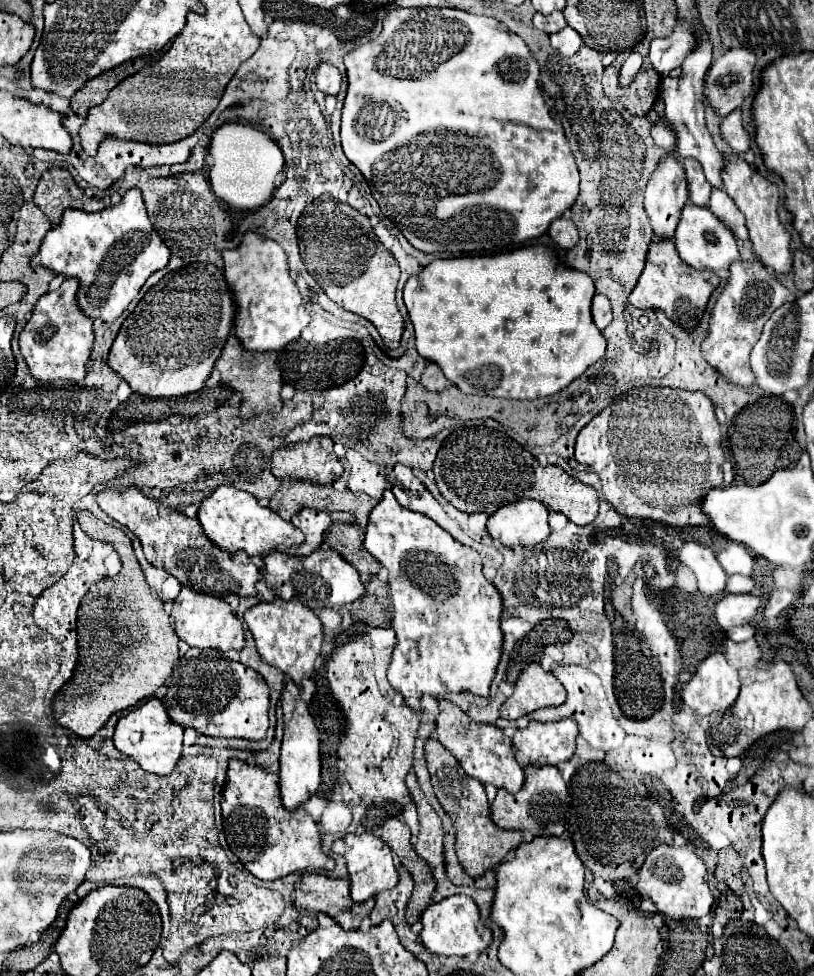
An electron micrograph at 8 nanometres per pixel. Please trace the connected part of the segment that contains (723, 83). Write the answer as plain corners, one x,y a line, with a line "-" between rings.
729,49
713,63
707,75
705,95
719,117
727,117
753,93
755,65
757,57
747,49

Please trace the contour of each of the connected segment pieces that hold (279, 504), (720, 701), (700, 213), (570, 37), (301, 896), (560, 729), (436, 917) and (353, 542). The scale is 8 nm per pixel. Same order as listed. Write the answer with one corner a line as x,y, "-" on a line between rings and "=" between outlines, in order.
283,479
279,491
271,497
269,509
279,513
285,521
291,521
291,517
303,507
313,507
313,483
=
723,653
709,655
685,685
681,697
699,715
723,711
739,695
739,675
=
685,203
685,209
681,209
681,221
677,223
677,233
675,233
675,247
679,257
695,267
695,269
711,269
711,271
725,271
733,261
739,259
737,243
733,233
707,209
707,207
697,207
=
565,27
559,33
553,33
549,37
551,37
551,47
557,49
557,53
561,53
563,57
573,57
583,43
583,39
571,27
=
301,875
301,879
295,883
297,887
297,897
295,905
299,907
299,923
307,927
309,931
315,929
317,923
317,913
327,913
331,915
343,929
359,929
359,923
373,911
373,899
365,903
353,903
349,897
349,879
329,879
325,875
=
569,717
555,721
555,723
539,723
539,721
529,721
525,729
517,729
513,737
513,753
515,759
521,767
533,765
533,767
543,767
543,765
559,765
561,761
569,761
575,751
575,737
577,737
577,723
=
453,895
439,903
431,903
423,911
421,923
423,923
423,931
419,935
421,943
431,953
437,953
437,955
459,955
459,957
479,955
493,941
493,931
489,927
485,927
485,923
481,921
477,903
471,901
471,897
467,897
467,895
=
335,521
325,533
325,545
335,549
361,577
373,577
381,569
381,563
363,547
363,531
353,523

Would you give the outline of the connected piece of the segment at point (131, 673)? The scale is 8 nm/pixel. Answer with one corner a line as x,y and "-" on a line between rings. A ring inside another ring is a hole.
79,511
77,519
79,519
81,529
89,537
113,543
113,547
119,553
121,563
123,563
123,569
119,571
119,575
107,577
107,579
95,583
89,589
89,593
83,597
81,609
77,615
77,639
81,645
79,663
77,663
77,669
75,669
73,677
69,679
69,683
65,687
61,687
61,691
57,693
57,697
53,701
53,715
63,727
71,729
79,737
93,737
109,721
109,717
113,713
125,711
135,705
135,693
139,693
139,699
145,699
147,695
153,695
159,687
163,686
163,683
171,676
171,671
179,659
179,649
177,649
179,637
173,631
171,617
165,615
165,611
163,611
163,601
147,585
141,565
137,563
137,559
133,555
133,547
131,547
129,537
125,535
125,531
103,523
91,511

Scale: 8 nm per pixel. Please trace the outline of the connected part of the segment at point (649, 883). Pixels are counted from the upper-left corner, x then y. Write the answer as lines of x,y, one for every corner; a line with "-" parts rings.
659,845
649,853
643,867
639,869
637,891
643,899
651,899
661,915
673,921
701,919
711,913
715,901
707,885
705,863
695,853
689,853
685,847
671,845

